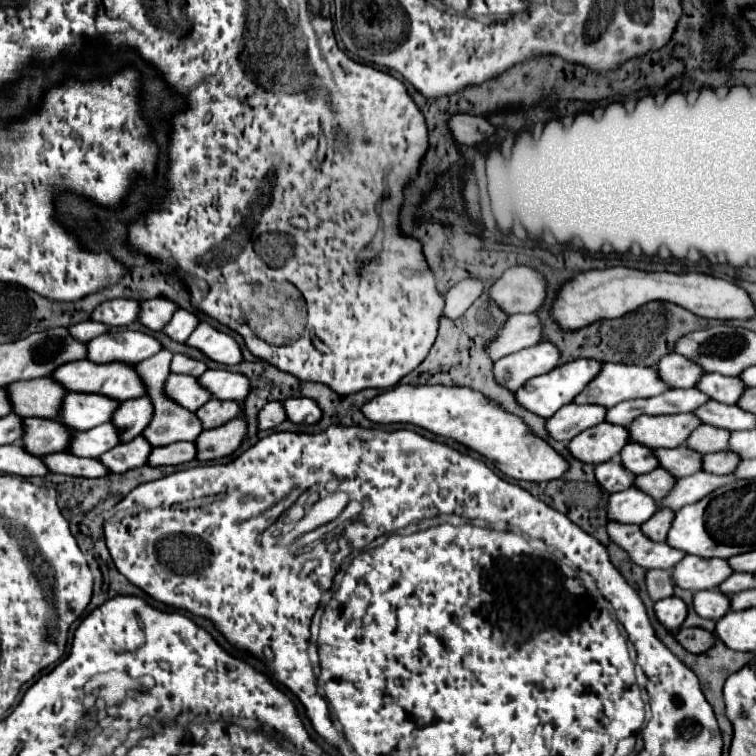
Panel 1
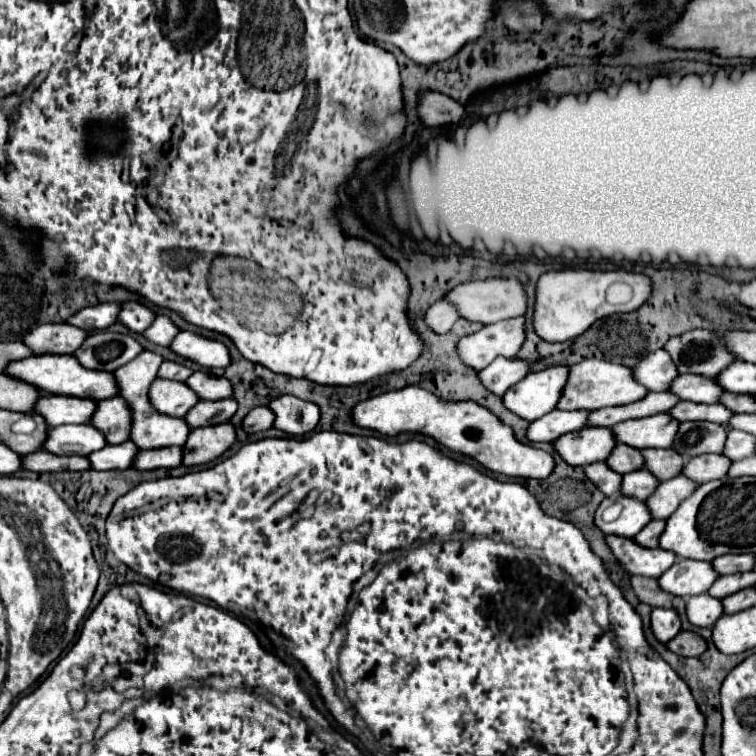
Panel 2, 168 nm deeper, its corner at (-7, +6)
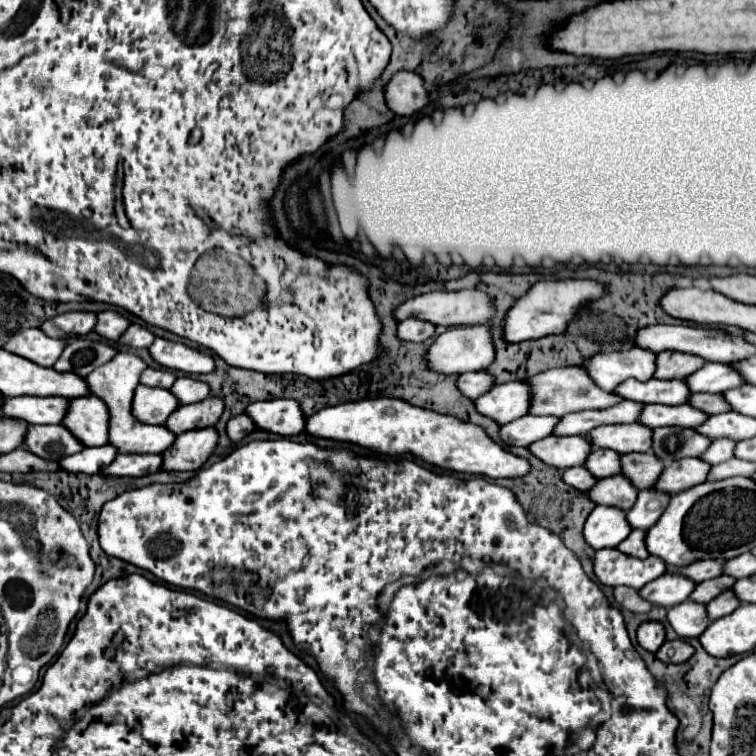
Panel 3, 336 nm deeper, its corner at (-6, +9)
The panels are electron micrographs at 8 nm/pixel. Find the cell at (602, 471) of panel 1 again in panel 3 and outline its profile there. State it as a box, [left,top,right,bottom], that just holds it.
[563,466,597,492]

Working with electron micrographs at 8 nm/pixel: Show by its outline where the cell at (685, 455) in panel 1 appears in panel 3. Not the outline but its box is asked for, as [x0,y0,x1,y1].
[621,454,663,490]

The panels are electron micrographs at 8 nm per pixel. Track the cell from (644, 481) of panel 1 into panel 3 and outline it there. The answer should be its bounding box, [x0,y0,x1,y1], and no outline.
[585,474,637,512]

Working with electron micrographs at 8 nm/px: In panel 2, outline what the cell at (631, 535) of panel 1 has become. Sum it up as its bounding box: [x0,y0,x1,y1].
[606,535,676,577]

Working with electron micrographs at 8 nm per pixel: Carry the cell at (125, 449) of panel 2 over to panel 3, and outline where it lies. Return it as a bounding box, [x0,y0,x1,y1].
[59,446,115,474]

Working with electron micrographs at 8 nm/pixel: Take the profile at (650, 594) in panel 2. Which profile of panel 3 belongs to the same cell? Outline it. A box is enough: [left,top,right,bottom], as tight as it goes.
[613,586,651,614]

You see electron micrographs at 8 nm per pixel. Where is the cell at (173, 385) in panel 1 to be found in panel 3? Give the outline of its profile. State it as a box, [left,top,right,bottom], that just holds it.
[131,386,179,426]

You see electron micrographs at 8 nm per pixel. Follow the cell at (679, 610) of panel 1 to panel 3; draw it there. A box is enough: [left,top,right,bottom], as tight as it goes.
[637,622,665,652]

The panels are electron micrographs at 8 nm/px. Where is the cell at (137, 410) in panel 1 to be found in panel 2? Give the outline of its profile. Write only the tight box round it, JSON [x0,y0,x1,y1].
[90,397,132,445]

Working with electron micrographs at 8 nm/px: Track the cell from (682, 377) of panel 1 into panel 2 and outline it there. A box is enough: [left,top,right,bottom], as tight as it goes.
[634,349,680,391]

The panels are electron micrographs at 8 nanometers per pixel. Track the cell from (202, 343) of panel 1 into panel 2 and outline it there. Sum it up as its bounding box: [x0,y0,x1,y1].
[170,331,232,369]

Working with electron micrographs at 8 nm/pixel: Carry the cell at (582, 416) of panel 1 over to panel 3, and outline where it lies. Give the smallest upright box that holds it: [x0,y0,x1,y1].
[499,416,557,446]

